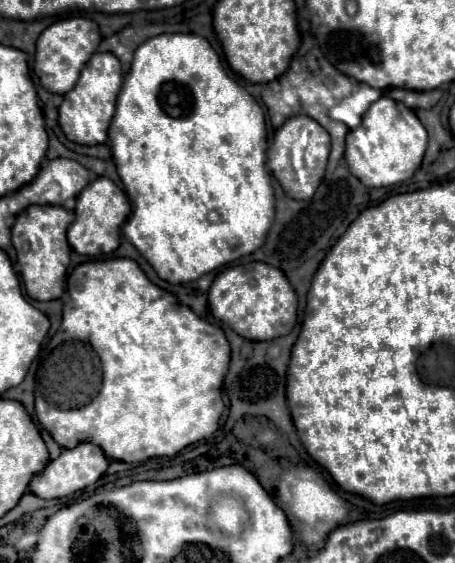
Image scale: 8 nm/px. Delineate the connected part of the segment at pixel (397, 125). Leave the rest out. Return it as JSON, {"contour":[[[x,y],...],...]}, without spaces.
{"contour":[[[380,97],[370,105],[362,125],[348,133],[344,159],[350,173],[356,175],[366,187],[388,187],[404,183],[414,175],[422,163],[426,145],[428,135],[416,113],[390,97]]]}

